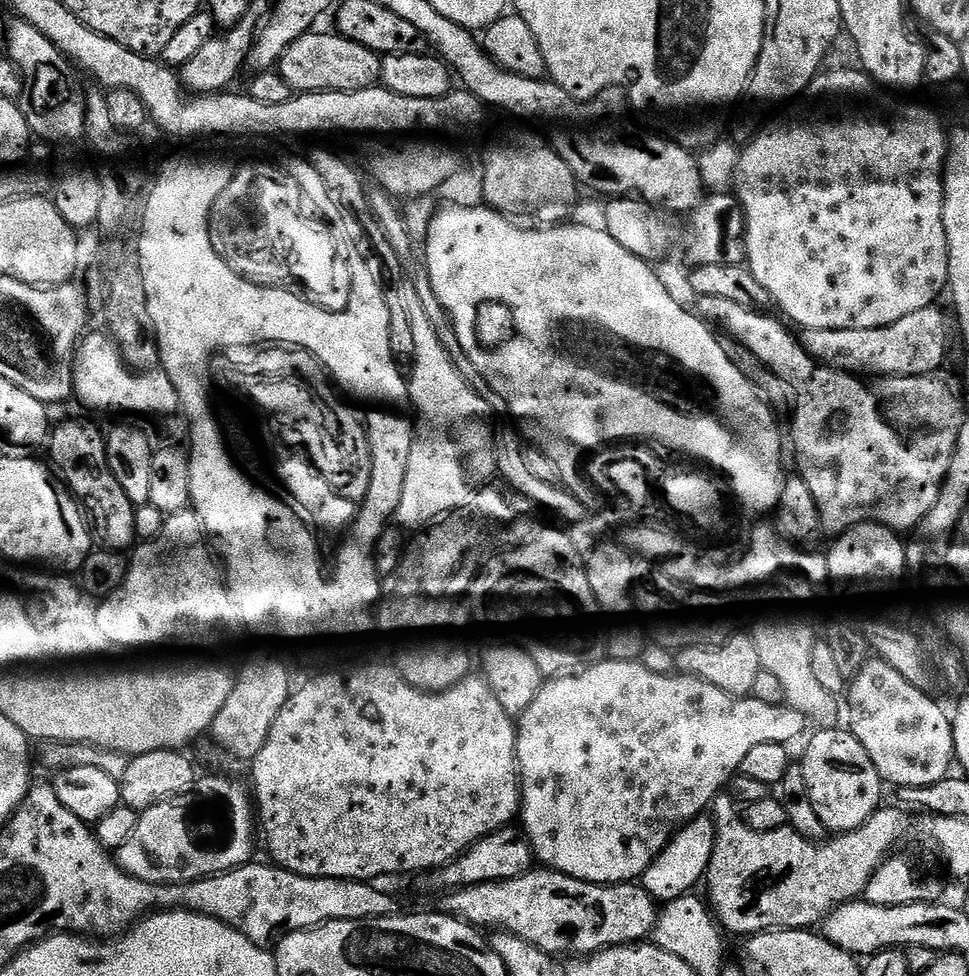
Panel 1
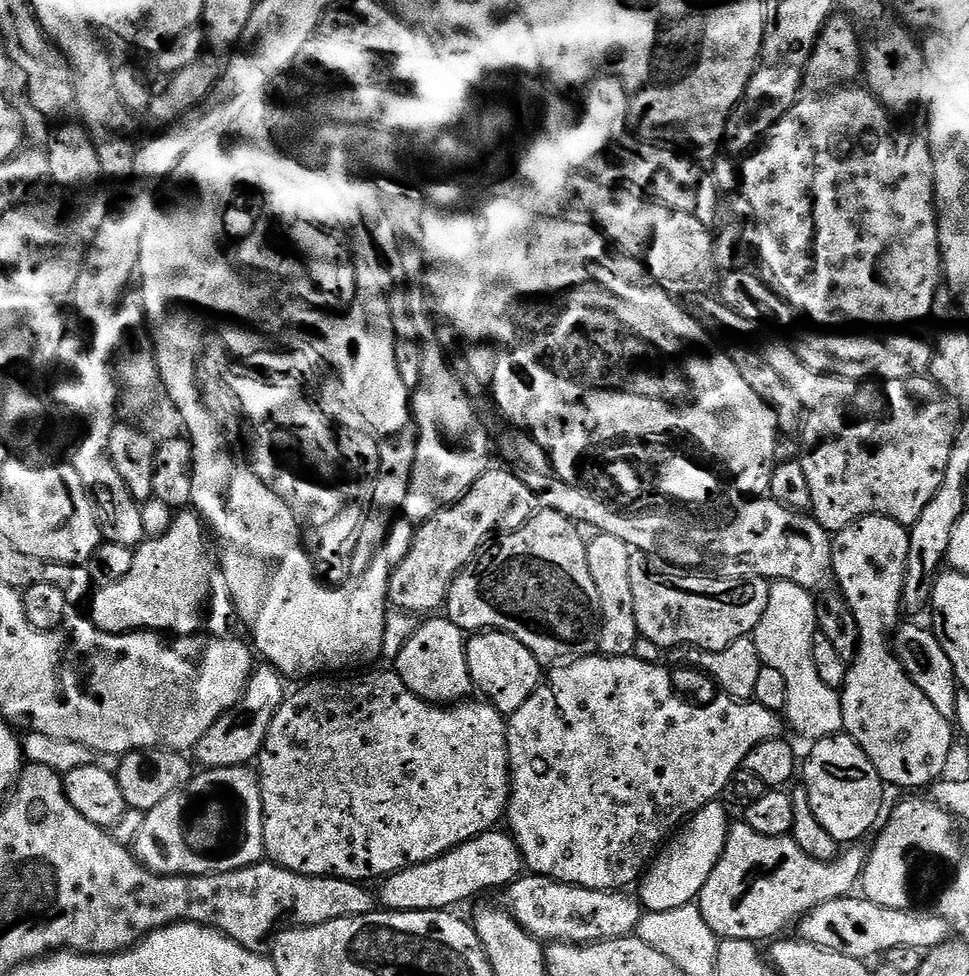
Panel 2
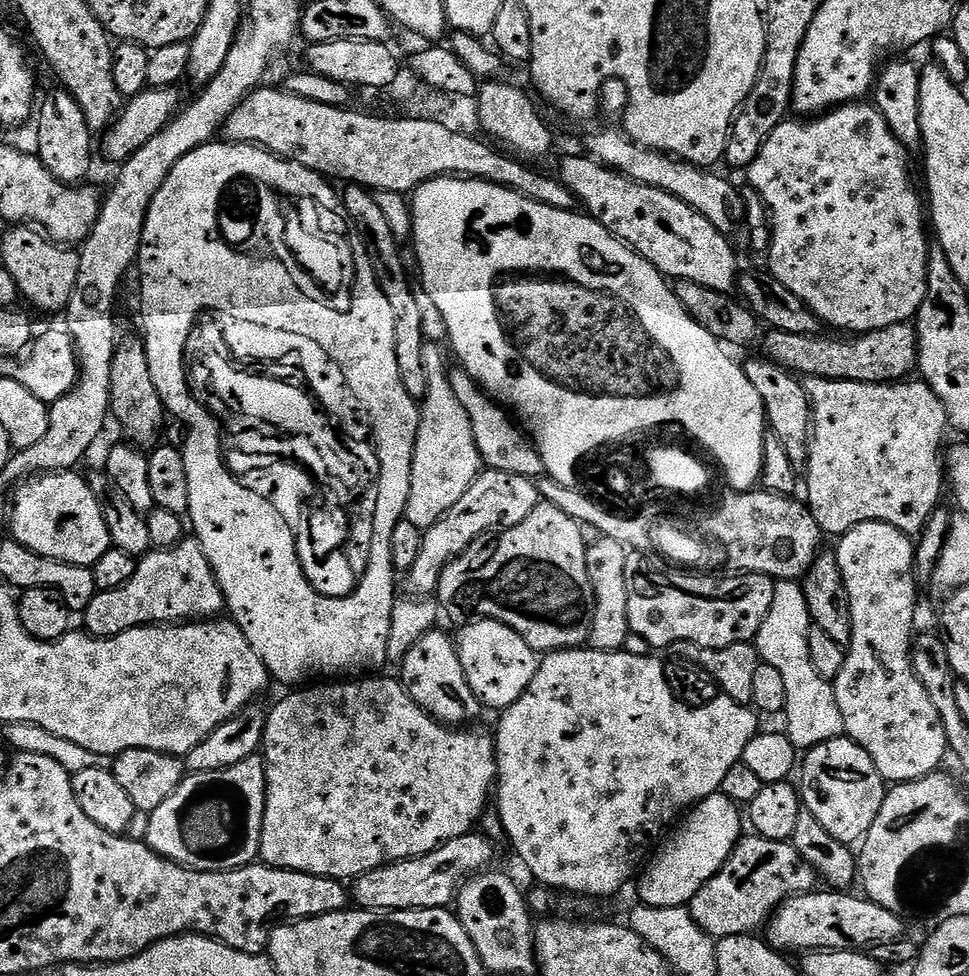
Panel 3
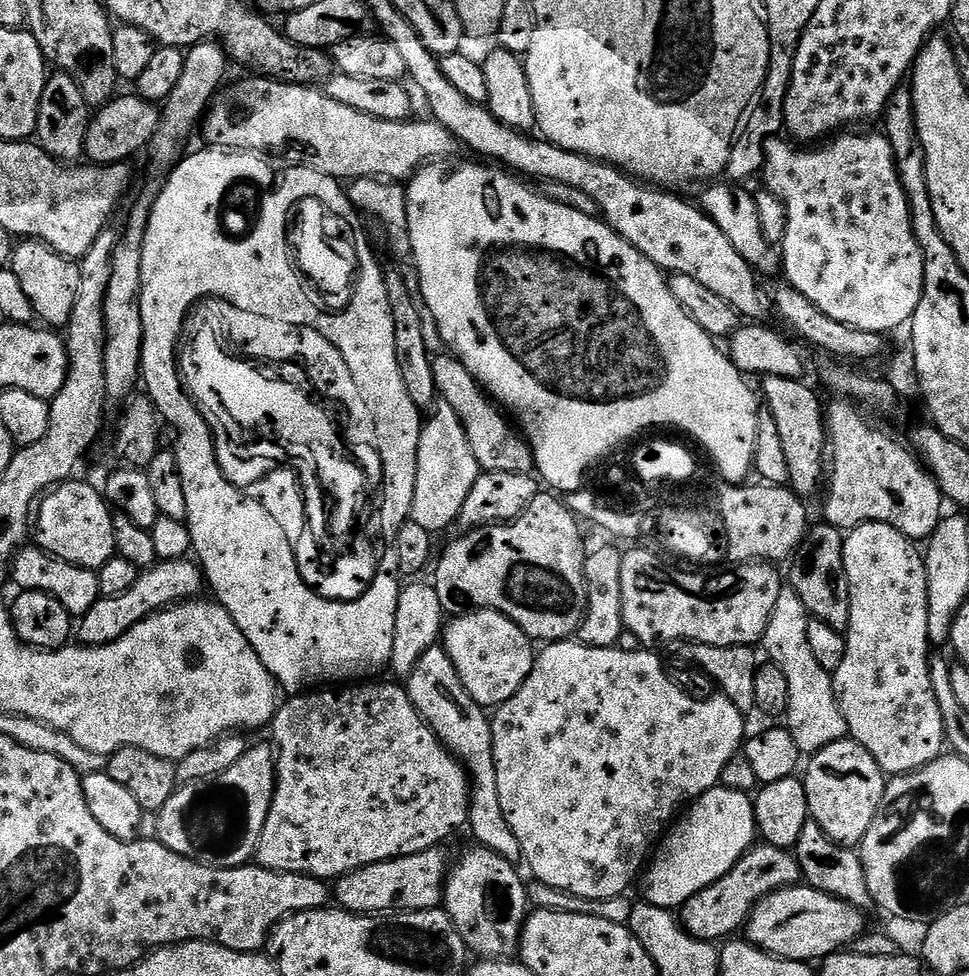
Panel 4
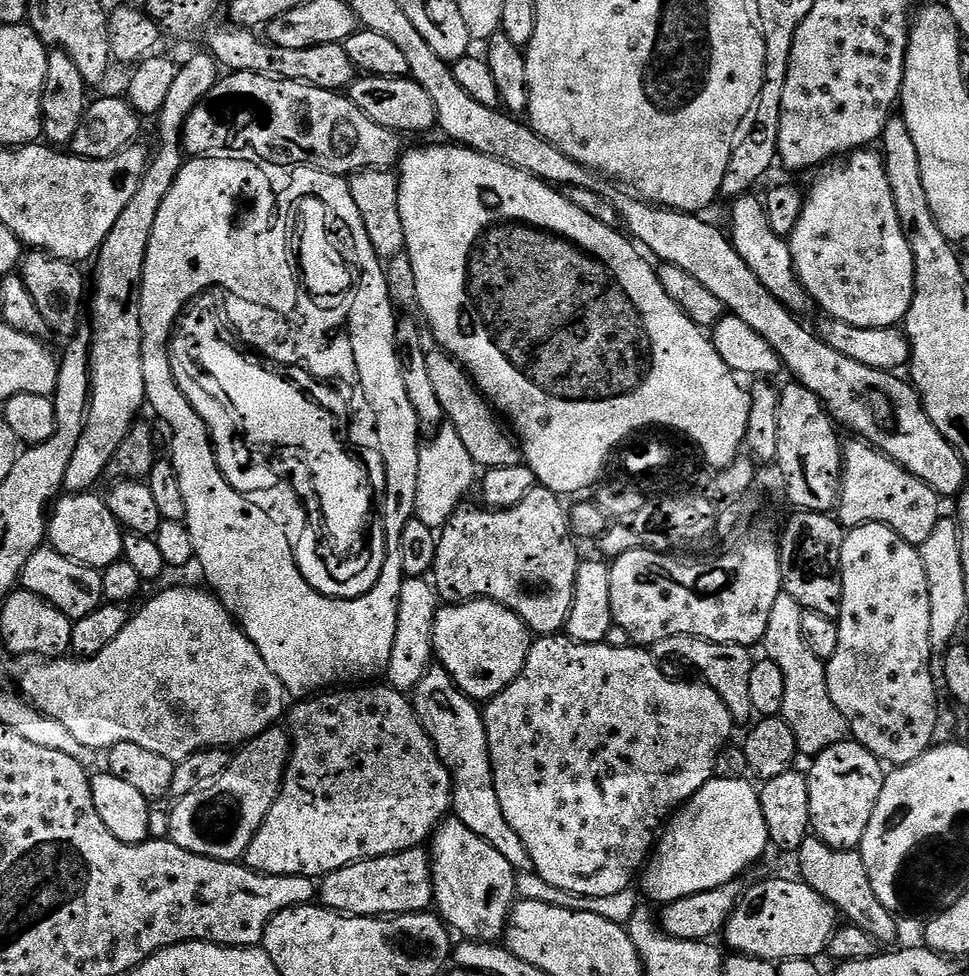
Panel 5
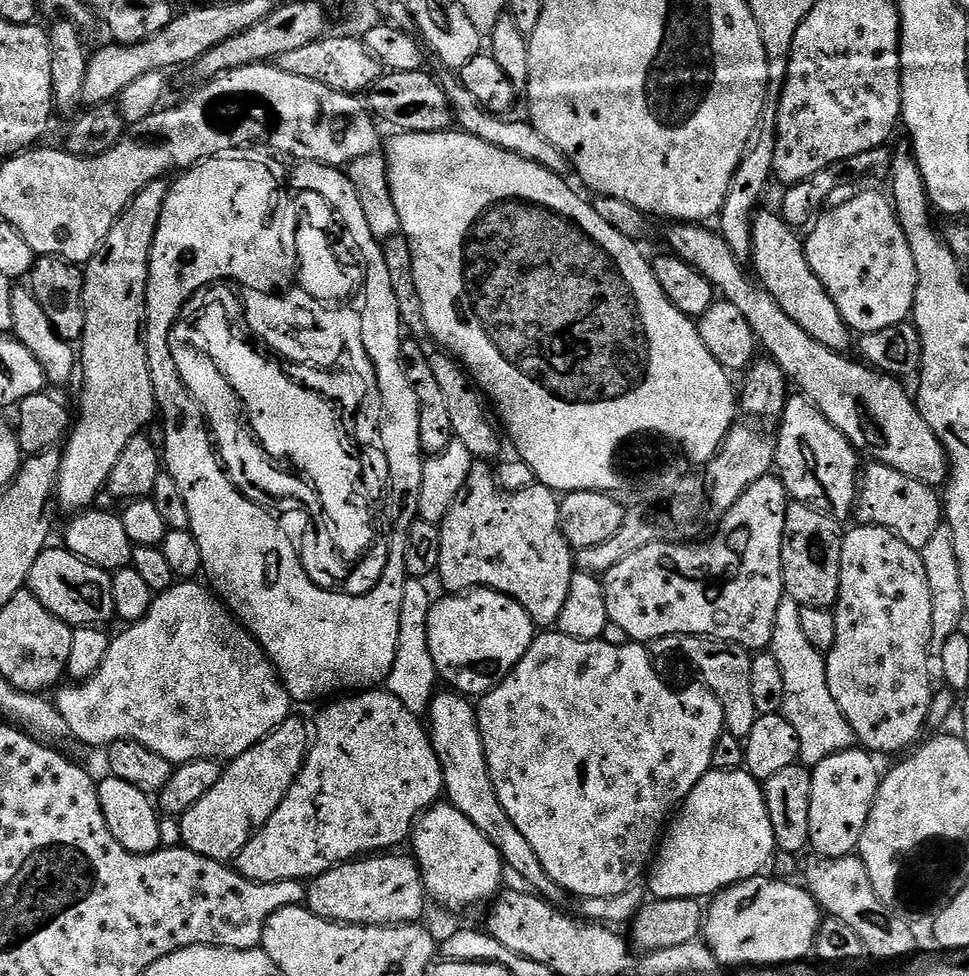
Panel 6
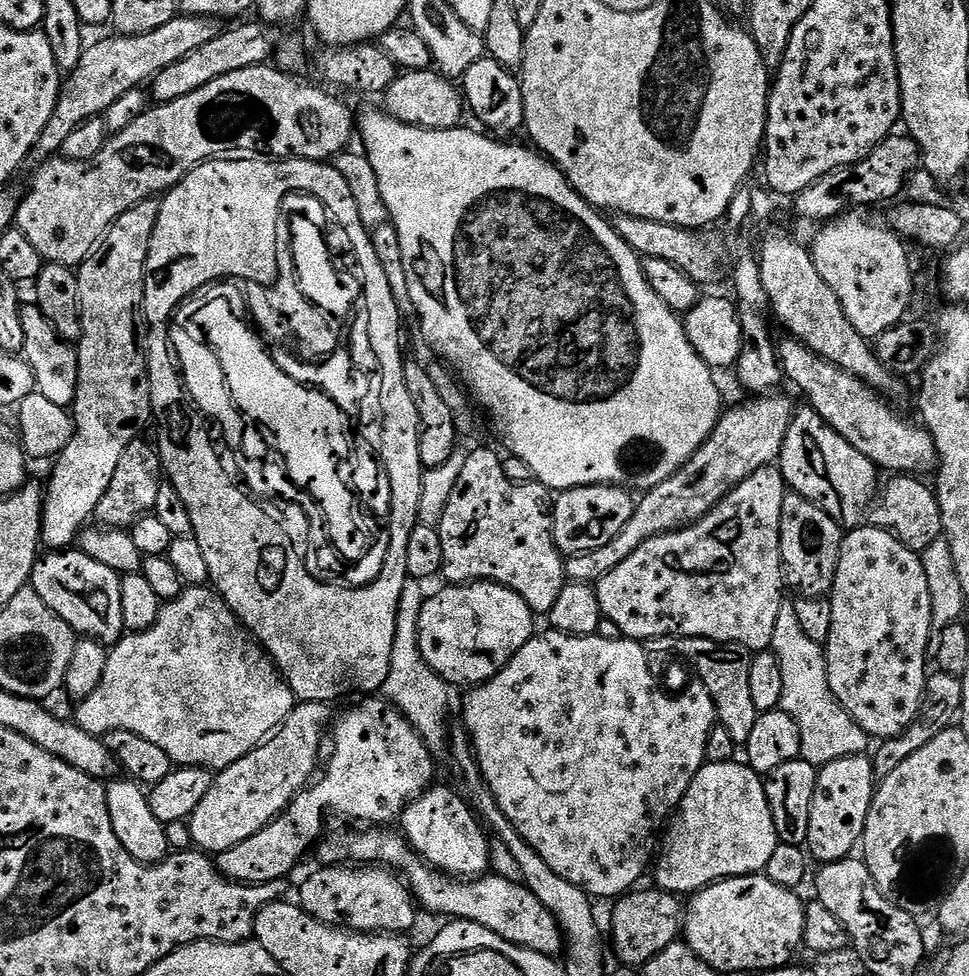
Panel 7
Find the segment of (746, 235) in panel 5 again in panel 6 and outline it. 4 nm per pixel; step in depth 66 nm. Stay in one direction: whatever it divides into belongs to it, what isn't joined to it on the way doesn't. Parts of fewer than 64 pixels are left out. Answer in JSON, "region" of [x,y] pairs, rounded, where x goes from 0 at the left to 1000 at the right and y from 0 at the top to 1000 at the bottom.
{"region":[[[784,215],[777,221],[774,270],[775,274],[780,274],[778,283],[784,294],[797,302],[799,309],[803,309],[807,318],[811,318],[812,325],[819,326],[819,330],[824,330],[824,334],[828,334],[828,338],[832,338],[832,342],[840,346],[840,350],[848,350],[848,355],[862,361],[874,362],[878,352],[880,356],[879,337],[875,335],[869,322],[865,322],[865,314],[861,314],[857,301],[852,301],[840,277],[836,277],[830,259],[830,247],[824,241],[822,235],[815,233],[806,223],[804,216]]]}

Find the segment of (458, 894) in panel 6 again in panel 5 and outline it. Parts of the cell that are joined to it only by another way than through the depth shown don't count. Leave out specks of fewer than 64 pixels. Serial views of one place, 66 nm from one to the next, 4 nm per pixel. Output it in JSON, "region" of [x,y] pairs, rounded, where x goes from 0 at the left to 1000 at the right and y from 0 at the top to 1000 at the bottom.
{"region":[[[460,838],[450,848],[444,858],[444,884],[446,886],[446,920],[449,933],[455,943],[472,960],[480,959],[491,967],[512,967],[524,951],[524,939],[528,935],[528,927],[533,925],[533,895],[531,889],[506,867],[489,850],[477,846],[470,838]]]}

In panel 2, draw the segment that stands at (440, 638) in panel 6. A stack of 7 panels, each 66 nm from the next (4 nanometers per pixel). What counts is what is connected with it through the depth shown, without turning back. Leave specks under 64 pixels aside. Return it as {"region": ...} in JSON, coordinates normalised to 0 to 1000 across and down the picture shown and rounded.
{"region":[[[493,648],[483,658],[483,681],[487,704],[515,730],[527,732],[551,711],[559,696],[559,678],[535,654],[521,648]]]}

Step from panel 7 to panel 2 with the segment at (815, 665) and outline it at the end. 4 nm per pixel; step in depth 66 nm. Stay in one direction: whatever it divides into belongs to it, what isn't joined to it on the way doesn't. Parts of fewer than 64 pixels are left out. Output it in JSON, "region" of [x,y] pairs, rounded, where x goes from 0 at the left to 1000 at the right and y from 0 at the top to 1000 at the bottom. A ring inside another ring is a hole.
{"region":[[[798,594],[795,598],[795,617],[786,637],[782,637],[778,655],[782,662],[784,679],[807,690],[811,699],[811,742],[834,760],[871,750],[869,719],[864,706],[852,703],[840,682],[840,654],[842,642],[843,612],[816,594]],[[813,734],[813,738],[812,738]]]}

